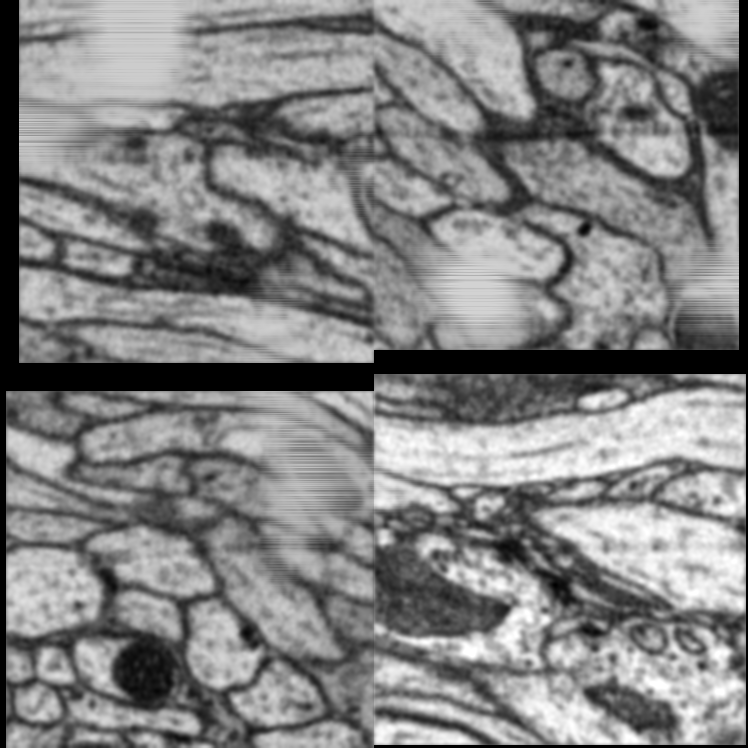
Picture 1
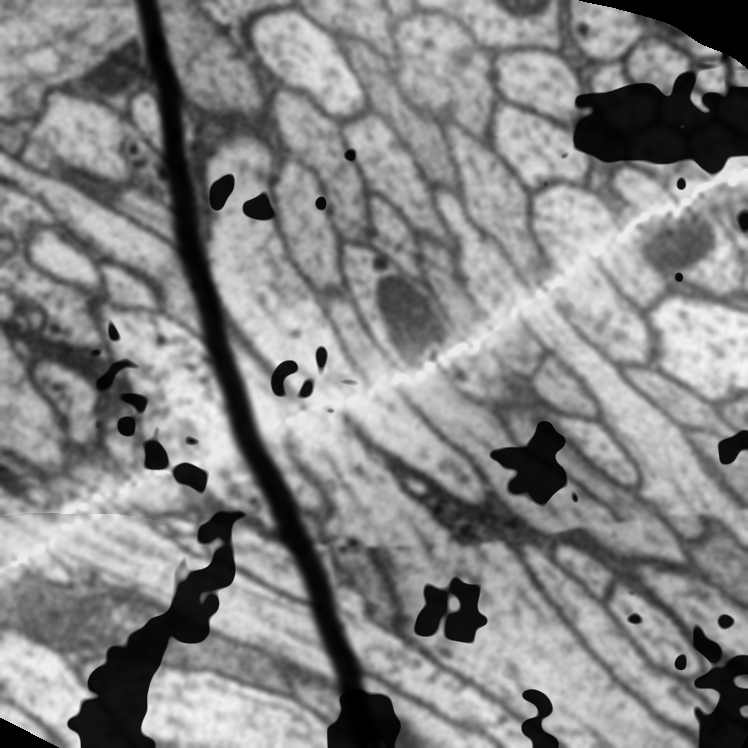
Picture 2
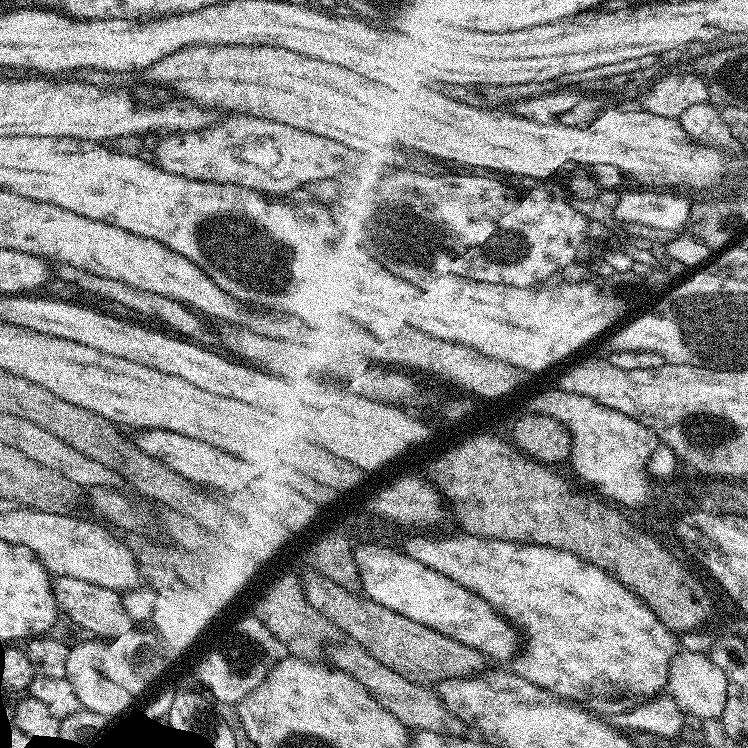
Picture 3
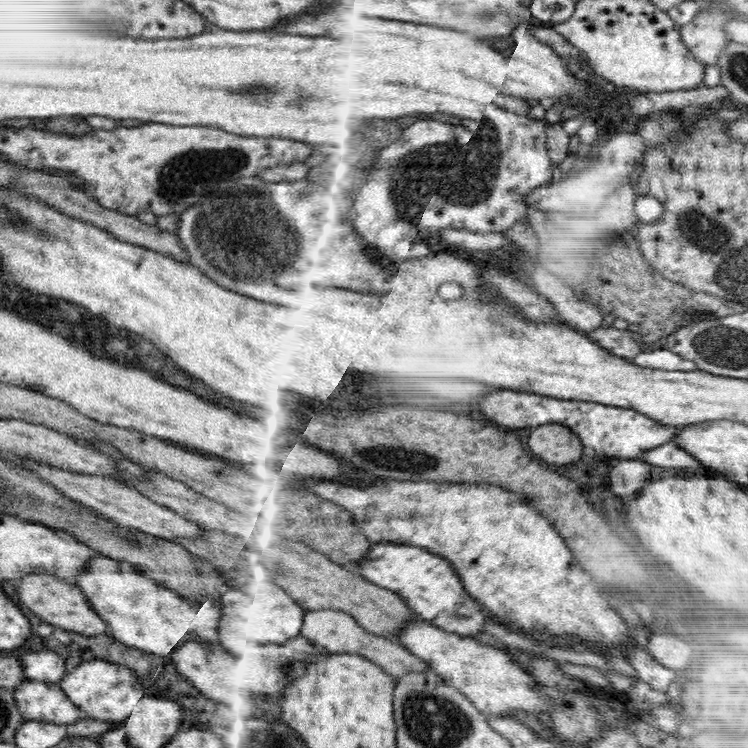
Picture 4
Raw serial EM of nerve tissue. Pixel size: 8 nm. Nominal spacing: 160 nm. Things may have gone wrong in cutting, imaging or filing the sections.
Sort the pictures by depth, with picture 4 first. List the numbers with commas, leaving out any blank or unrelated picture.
4, 3, 1, 2

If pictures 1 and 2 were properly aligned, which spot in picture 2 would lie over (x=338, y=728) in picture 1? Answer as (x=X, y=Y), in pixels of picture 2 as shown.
(x=520, y=106)

